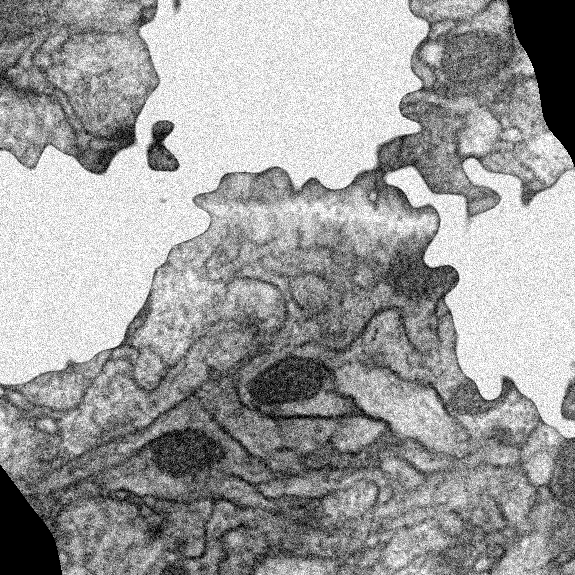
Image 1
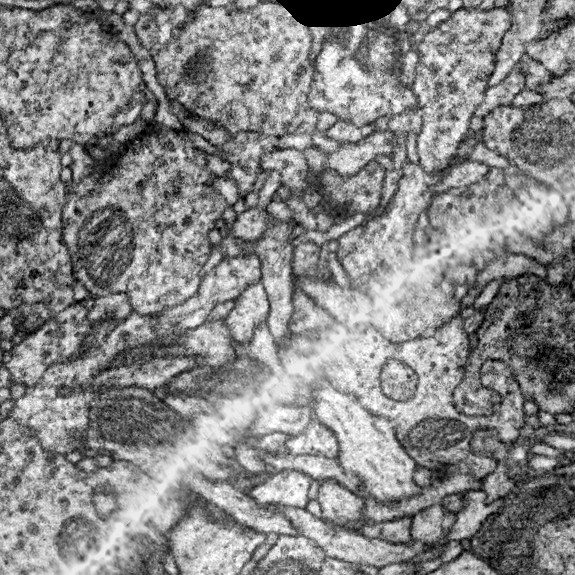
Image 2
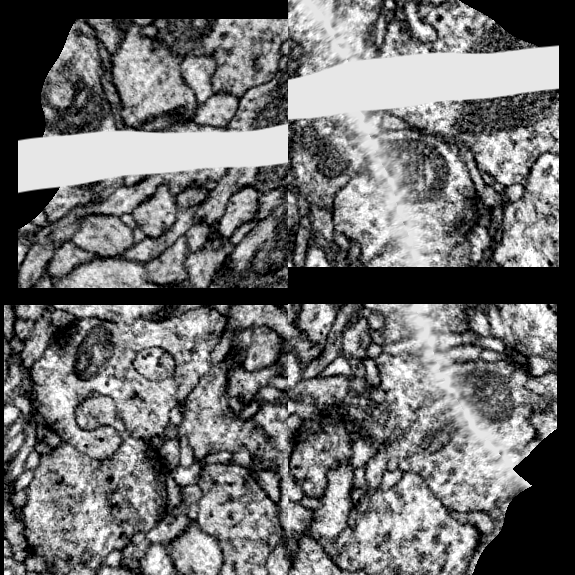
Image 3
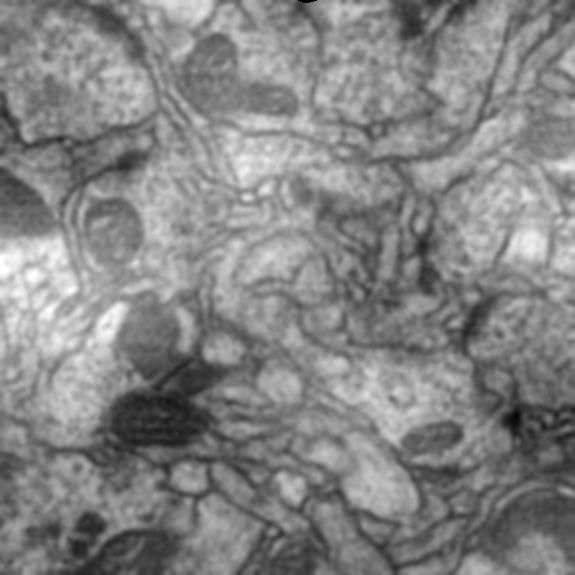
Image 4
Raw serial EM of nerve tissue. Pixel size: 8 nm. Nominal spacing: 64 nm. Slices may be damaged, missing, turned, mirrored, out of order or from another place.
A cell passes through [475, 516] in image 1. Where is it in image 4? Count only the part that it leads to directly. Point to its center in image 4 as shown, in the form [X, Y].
[378, 531]

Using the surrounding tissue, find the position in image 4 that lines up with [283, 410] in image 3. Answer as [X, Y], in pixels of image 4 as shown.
[355, 257]

